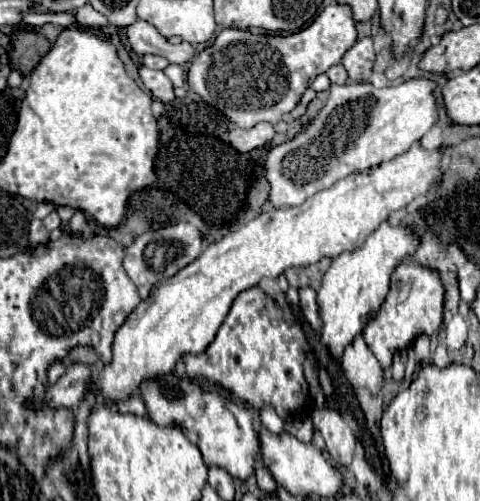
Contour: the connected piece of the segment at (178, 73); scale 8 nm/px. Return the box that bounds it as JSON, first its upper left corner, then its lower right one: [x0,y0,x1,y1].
[165,64,187,86]

